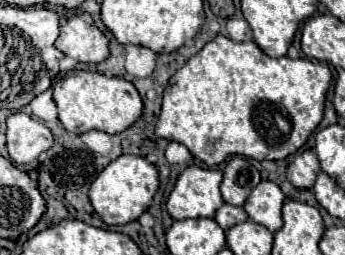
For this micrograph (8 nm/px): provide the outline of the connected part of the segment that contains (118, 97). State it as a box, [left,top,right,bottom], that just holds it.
[53,69,143,133]

